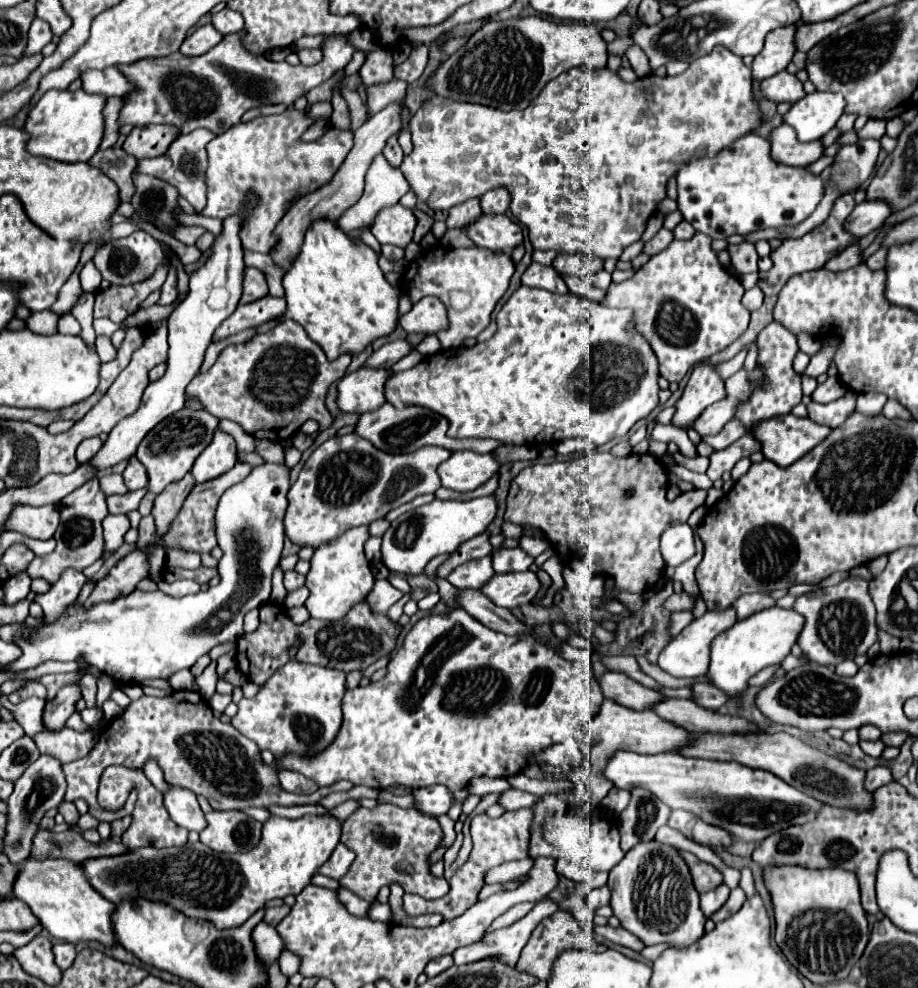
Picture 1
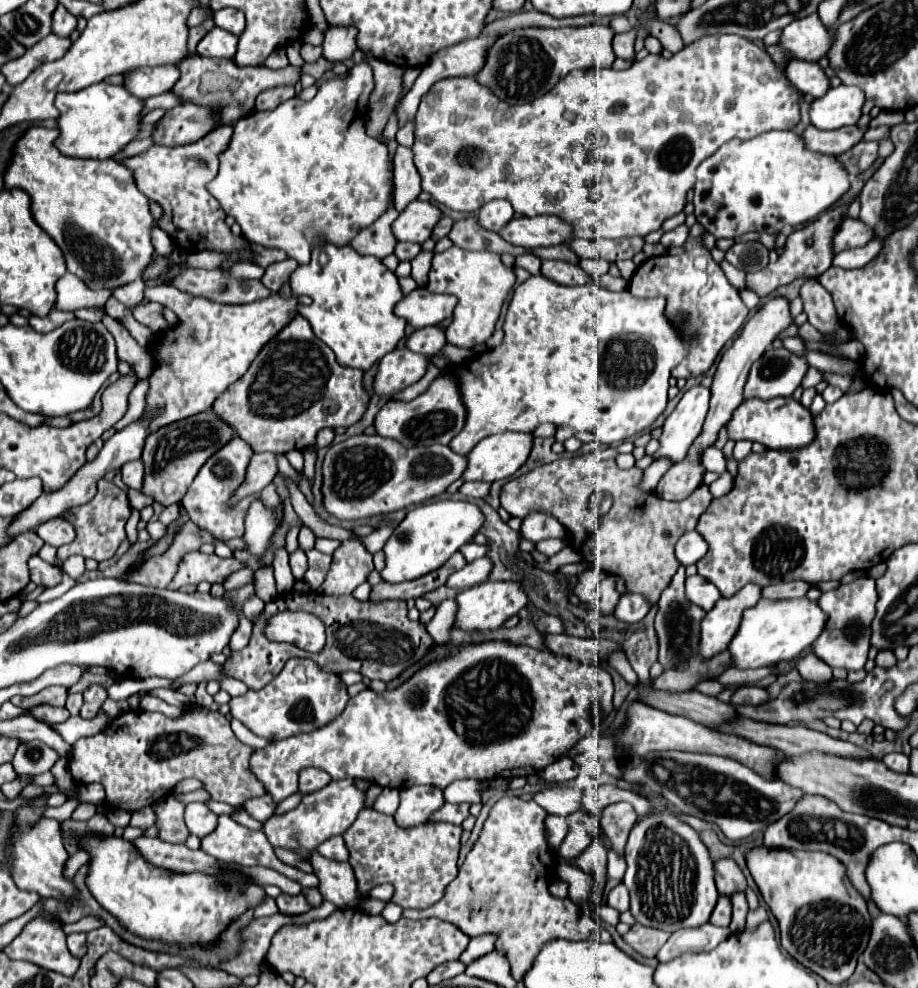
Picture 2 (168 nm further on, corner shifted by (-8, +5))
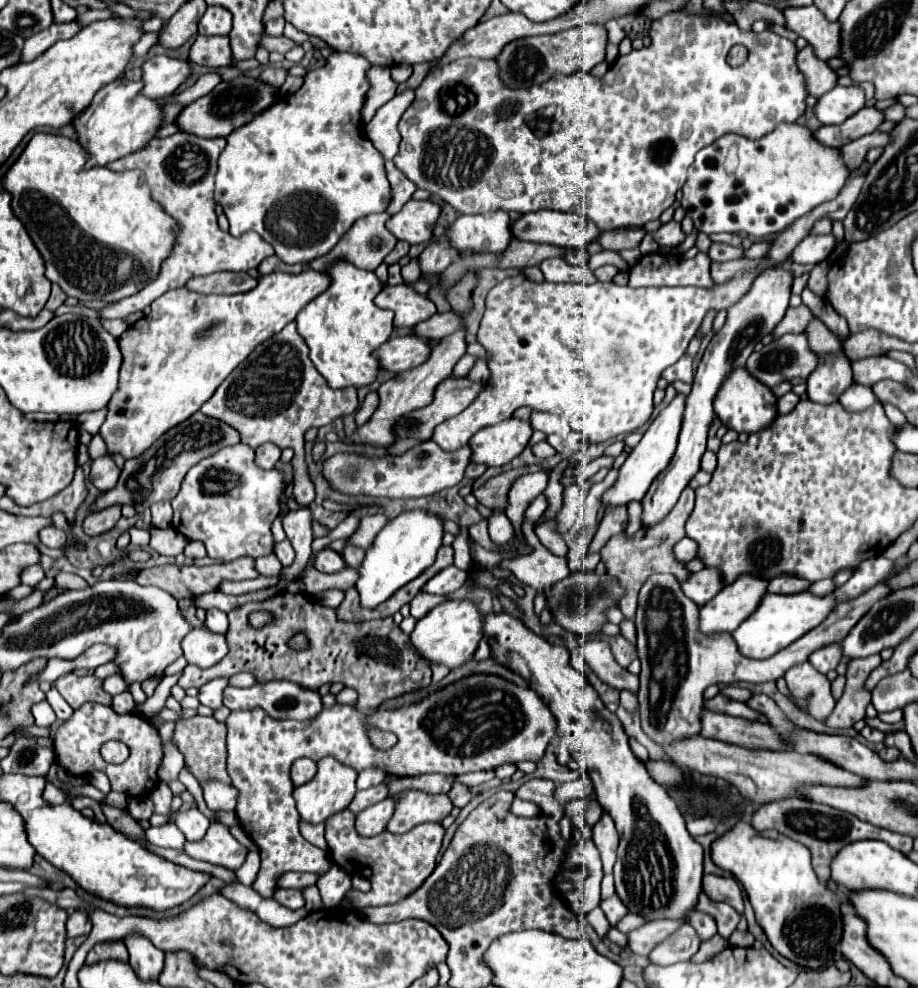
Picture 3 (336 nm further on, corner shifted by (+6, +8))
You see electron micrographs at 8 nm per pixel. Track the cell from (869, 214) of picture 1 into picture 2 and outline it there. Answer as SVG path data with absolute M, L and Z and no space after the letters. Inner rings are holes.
M846 218L844 224L840 226L840 232L834 238L834 252L846 250L846 248L856 248L856 246L866 246L874 238L874 228L860 218Z

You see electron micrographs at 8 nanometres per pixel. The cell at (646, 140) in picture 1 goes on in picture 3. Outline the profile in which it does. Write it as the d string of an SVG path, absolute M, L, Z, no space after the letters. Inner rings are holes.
M678 11L678 13L666 13L664 17L656 19L648 31L652 35L652 45L642 47L640 51L632 51L628 55L620 55L614 65L608 69L604 77L594 77L590 73L574 73L574 75L554 75L542 85L532 85L528 89L510 89L500 81L500 67L496 65L496 59L458 59L444 67L432 69L430 75L422 81L422 85L416 89L414 103L404 111L398 131L402 135L400 151L394 157L396 167L412 181L418 189L426 189L428 193L444 199L460 213L482 213L482 211L516 211L516 213L532 213L540 209L554 209L554 211L572 211L578 215L586 215L592 219L602 231L620 229L620 227L642 227L644 223L658 219L662 211L666 211L674 199L678 189L682 189L686 181L686 169L692 165L694 155L714 143L718 137L726 133L738 133L748 139L760 139L766 133L774 131L778 123L794 123L798 117L806 111L806 79L796 67L796 55L798 47L772 33L772 31L740 31L736 23L730 23L726 19L714 17L714 15L696 15L690 11ZM742 43L746 49L750 49L748 61L740 67L730 67L726 63L726 55L732 45Z

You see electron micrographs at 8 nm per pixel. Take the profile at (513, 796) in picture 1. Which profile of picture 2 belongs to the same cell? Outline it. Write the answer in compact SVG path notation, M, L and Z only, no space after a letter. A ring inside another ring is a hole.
M546 788L536 792L534 802L538 802L548 814L558 814L558 816L568 816L576 812L582 806L582 790L572 790L572 788Z

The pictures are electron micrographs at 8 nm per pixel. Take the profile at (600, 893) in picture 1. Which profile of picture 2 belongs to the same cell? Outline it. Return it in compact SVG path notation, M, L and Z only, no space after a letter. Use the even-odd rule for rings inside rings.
M620 882L618 886L614 886L610 892L608 892L608 906L612 906L612 908L616 908L618 912L624 912L624 910L628 910L628 890L626 890L626 886Z

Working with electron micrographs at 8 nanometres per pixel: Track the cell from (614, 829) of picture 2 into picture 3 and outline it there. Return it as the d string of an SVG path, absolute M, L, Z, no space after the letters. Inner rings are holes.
M608 813L594 825L594 835L592 835L596 847L600 849L602 855L602 867L604 875L612 873L612 867L616 863L616 849L618 849L618 831L614 827L614 821Z

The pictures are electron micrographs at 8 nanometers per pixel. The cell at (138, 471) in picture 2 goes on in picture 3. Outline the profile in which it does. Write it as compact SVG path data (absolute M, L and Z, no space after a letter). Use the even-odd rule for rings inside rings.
M108 455L90 463L90 481L100 491L108 491L110 487L114 487L114 483L118 481L118 475L120 475L120 469Z

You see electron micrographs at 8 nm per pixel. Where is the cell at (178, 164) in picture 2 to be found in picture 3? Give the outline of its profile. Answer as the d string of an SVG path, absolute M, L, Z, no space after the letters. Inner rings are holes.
M176 133L166 139L154 139L154 143L150 143L150 147L146 147L146 151L140 151L138 155L128 155L126 159L118 159L106 165L112 171L128 171L128 169L144 171L146 181L152 187L154 199L162 203L166 213L170 213L178 221L180 233L172 257L166 259L166 263L162 265L158 279L154 279L154 283L148 283L142 291L138 291L138 295L126 297L114 305L98 309L100 319L124 319L130 313L142 311L166 291L184 287L192 277L210 275L216 271L256 269L266 257L274 255L270 243L266 243L256 233L244 233L242 237L232 237L230 233L224 233L218 227L218 217L214 211L216 207L214 177L218 171L218 155L222 153L224 147L226 139L222 137L204 139L190 133Z

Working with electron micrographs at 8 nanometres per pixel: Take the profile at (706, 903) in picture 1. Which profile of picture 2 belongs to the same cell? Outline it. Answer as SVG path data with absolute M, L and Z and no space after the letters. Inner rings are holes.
M720 896L716 908L714 908L712 916L710 916L710 922L716 924L716 926L728 926L728 922L730 922L730 910L732 910L730 896Z

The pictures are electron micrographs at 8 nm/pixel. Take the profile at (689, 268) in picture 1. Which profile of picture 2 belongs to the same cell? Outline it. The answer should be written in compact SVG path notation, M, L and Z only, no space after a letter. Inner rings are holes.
M704 236L688 238L682 254L648 258L630 278L628 292L636 298L666 298L664 316L676 328L678 336L688 342L684 360L672 370L674 378L704 374L714 364L722 346L740 330L750 314L740 298L740 292L726 280L720 264L714 262L710 250L704 246Z

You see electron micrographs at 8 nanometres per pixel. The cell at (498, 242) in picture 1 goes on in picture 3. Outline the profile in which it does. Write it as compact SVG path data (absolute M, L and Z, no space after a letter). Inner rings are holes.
M550 209L522 215L512 223L512 231L520 241L548 243L566 249L582 249L600 235L600 229L596 223L592 227L588 217L576 213L558 213Z

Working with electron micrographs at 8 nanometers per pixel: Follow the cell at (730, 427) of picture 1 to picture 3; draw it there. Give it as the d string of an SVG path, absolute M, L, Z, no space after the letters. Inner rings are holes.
M738 367L736 371L732 371L732 375L728 375L724 379L724 383L718 389L718 395L714 397L714 413L720 417L720 421L728 429L734 429L738 433L760 431L762 427L768 427L778 415L776 413L776 397L770 391L770 387L766 387L756 377L752 377L746 371L746 367Z

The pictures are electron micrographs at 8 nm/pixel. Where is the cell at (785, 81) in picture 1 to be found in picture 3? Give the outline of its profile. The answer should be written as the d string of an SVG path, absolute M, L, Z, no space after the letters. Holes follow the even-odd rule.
M806 45L798 53L796 61L798 61L798 67L808 81L808 91L812 97L822 97L826 91L836 87L836 83L838 83L836 71L830 69L830 65L826 61L816 57L812 45Z

